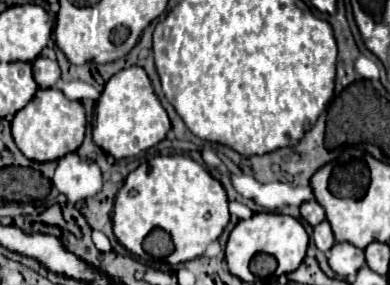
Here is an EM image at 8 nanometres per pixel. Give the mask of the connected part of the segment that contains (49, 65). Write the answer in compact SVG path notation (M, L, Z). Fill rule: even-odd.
M36 58L36 62L32 62L32 70L40 88L52 88L60 80L60 66L50 58Z

